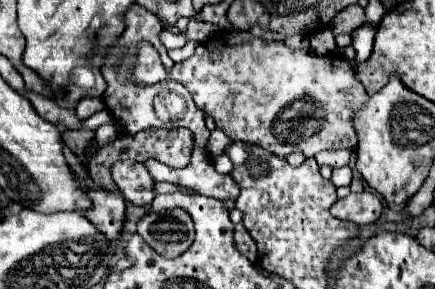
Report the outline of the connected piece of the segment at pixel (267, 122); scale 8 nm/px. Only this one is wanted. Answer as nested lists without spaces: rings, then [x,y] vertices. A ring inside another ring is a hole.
[[[234,31],[200,43],[194,55],[182,63],[176,63],[166,71],[160,63],[160,55],[150,43],[142,43],[138,49],[138,63],[134,67],[134,77],[138,83],[154,85],[164,79],[180,81],[194,97],[198,109],[212,115],[216,127],[230,133],[234,141],[256,143],[278,157],[286,157],[294,151],[314,157],[324,149],[354,149],[358,137],[354,133],[354,113],[366,105],[366,91],[362,83],[354,77],[352,63],[340,53],[330,53],[324,57],[312,55],[308,51],[290,49],[284,41],[264,41],[254,37],[250,31]]]

